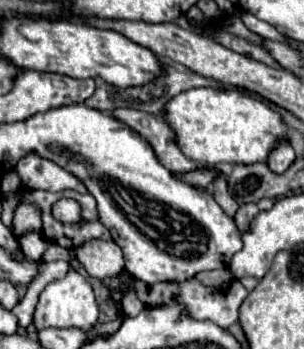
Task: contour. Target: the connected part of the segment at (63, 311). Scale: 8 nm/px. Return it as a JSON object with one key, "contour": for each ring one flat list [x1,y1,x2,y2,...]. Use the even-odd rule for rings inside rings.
{"contour":[[71,269,65,279,53,281,43,289,43,293,39,295,33,323,37,329,47,329,47,327,69,329,69,327,75,327,81,331,89,331,97,323,97,315,99,315,99,309,97,309,97,301,95,301,91,285,75,269]]}

